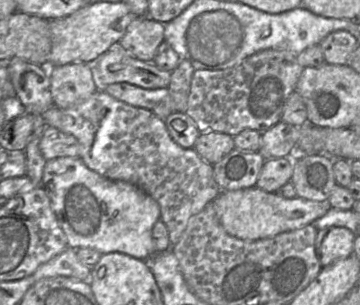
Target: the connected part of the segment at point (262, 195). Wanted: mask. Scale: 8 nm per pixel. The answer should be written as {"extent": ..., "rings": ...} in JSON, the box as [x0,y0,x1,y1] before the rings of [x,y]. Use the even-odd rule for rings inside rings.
{"extent":[212,187,331,240],"rings":[[[258,187],[221,191],[212,204],[225,231],[243,240],[271,238],[286,231],[302,228],[325,215],[331,208],[328,199],[313,201],[298,196],[284,198],[276,192],[267,192]]]}

